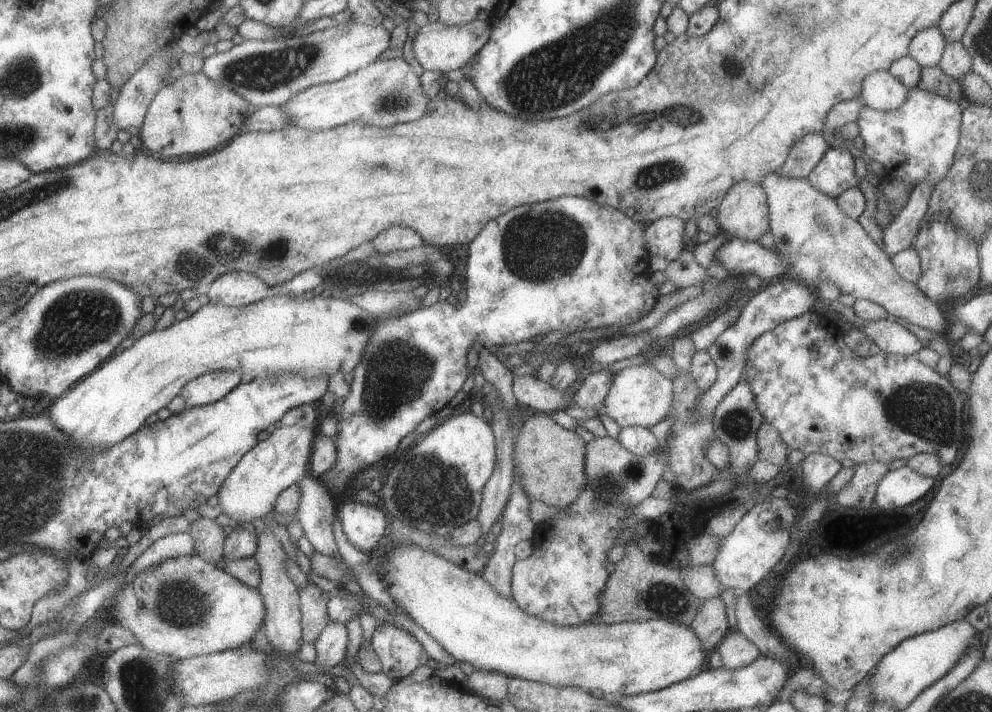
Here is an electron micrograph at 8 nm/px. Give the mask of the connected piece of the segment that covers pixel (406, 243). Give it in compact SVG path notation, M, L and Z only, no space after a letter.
M390 226L387 230L382 230L372 242L372 246L380 254L395 252L396 250L408 251L425 244L418 232L406 226Z

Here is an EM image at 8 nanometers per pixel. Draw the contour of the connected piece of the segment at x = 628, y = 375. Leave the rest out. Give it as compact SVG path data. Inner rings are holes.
M632 366L624 368L614 376L612 386L604 400L603 413L614 419L621 428L640 426L650 428L666 419L672 408L674 386L663 370L656 366Z

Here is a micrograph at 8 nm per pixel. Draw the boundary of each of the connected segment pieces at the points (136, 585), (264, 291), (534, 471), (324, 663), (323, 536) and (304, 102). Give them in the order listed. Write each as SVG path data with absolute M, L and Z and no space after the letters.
M198 554L170 558L138 572L134 582L128 584L124 592L117 594L109 607L113 622L120 624L122 628L128 628L143 648L168 654L175 659L188 659L240 648L253 642L261 625L265 623L262 594L228 574L222 565L207 562Z
M233 271L217 280L205 289L212 304L241 308L268 297L268 287L258 276L245 271Z
M534 414L519 428L514 442L513 462L530 501L543 501L560 510L576 502L586 486L586 442L574 430L556 424L551 415Z
M330 622L318 640L314 642L317 651L315 664L322 672L327 672L332 666L345 662L348 646L348 630L342 622Z
M311 473L300 478L296 484L300 490L296 519L304 529L304 537L312 543L315 552L341 560L334 535L336 498L320 478Z
M399 57L377 60L341 80L306 88L281 107L294 127L330 130L356 120L374 126L394 126L420 120L426 114L428 104L430 96L424 94L420 77L404 58Z

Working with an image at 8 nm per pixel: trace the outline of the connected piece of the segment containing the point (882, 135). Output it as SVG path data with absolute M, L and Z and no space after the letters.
M917 87L908 90L908 100L896 110L882 112L866 106L862 98L859 101L862 110L856 124L860 146L870 159L882 164L885 176L913 187L922 180L928 180L934 187L946 178L961 138L965 102L954 102Z

